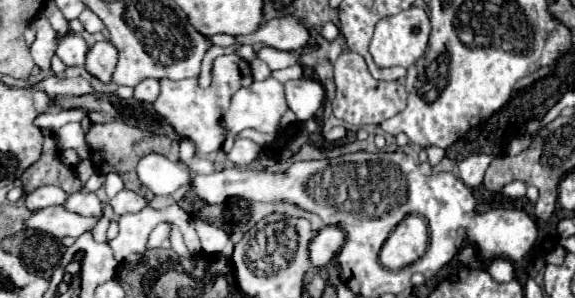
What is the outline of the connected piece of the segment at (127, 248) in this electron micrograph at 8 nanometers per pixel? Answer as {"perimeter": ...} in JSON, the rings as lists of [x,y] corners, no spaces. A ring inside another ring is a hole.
{"perimeter":[[[145,207],[139,213],[121,215],[119,235],[109,241],[115,259],[119,263],[137,263],[145,255],[147,237],[157,223],[161,223],[161,213],[151,207]]]}

